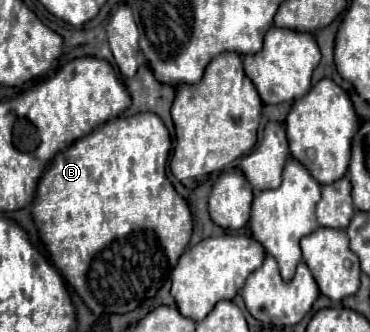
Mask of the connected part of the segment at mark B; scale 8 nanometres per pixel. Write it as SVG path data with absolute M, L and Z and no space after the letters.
M158 114L118 116L58 152L38 182L32 204L34 224L54 266L94 314L124 314L138 308L144 300L154 298L190 242L190 208L166 176L170 146L168 128Z

